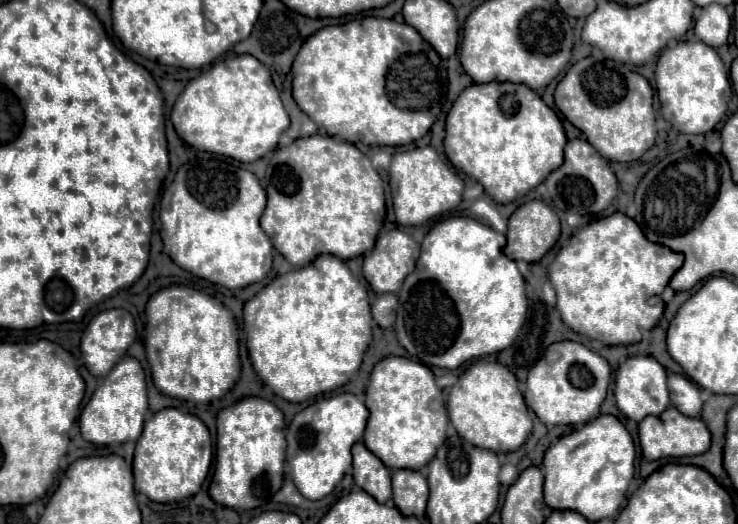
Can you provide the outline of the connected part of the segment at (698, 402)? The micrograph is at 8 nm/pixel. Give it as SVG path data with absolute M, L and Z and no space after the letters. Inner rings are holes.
M670 373L668 375L668 389L670 389L670 399L680 413L688 417L700 417L702 411L702 399L700 399L700 387L690 381L684 375Z

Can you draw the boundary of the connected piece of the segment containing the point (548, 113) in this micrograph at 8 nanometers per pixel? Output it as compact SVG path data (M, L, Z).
M484 83L466 87L446 117L444 151L454 167L476 179L498 203L510 203L542 183L564 161L566 135L558 115L526 85Z

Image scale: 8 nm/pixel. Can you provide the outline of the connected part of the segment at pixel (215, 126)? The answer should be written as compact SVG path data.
M236 54L218 59L210 65L208 71L200 73L196 79L192 79L184 87L184 91L178 95L170 119L172 119L180 139L184 143L188 143L190 147L196 147L196 149L208 151L208 153L226 155L240 163L252 163L252 161L264 157L268 151L272 151L278 145L280 133L286 131L290 125L288 113L280 101L278 89L272 83L270 71L256 57Z

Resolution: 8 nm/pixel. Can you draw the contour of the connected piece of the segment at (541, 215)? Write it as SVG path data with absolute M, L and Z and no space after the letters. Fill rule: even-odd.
M528 201L508 219L506 257L512 261L534 263L558 241L558 215L542 201Z

